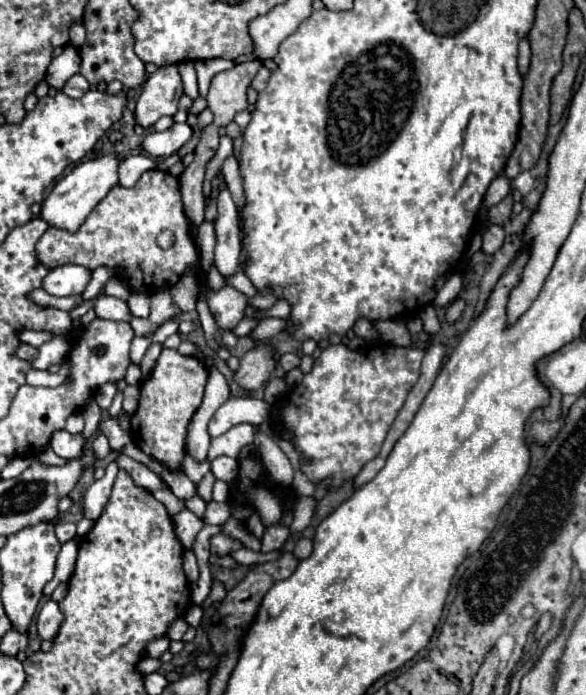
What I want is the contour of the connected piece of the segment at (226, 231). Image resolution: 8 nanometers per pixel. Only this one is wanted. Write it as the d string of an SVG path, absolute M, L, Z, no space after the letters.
M221 189L217 195L217 245L215 245L215 267L227 279L241 271L241 241L239 241L239 223L237 223L237 207L227 189Z

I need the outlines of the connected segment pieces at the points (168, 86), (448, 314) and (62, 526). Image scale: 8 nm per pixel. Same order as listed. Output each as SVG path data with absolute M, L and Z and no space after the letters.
M165 65L157 69L143 85L143 93L137 101L135 119L141 127L153 125L163 115L175 115L179 99L183 97L181 77L177 65Z
M455 299L453 303L449 303L449 305L447 305L447 309L445 309L445 319L447 319L449 323L457 321L457 319L461 317L463 309L465 309L465 303L463 303L461 299Z
M57 523L55 531L57 531L57 539L61 543L67 543L69 539L75 537L75 523Z

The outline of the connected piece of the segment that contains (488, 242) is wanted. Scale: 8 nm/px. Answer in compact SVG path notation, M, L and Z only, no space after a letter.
M499 225L489 227L489 229L483 233L483 247L481 247L481 251L483 251L485 255L495 253L495 251L503 245L503 239L505 239L505 233L503 233L503 229L501 229Z

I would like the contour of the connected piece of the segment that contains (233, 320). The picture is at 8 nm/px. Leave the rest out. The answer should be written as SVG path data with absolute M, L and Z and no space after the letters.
M223 287L219 293L209 289L209 307L215 317L215 323L221 329L237 327L237 323L245 317L247 305L247 297L233 287Z

